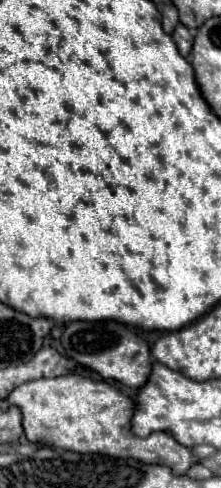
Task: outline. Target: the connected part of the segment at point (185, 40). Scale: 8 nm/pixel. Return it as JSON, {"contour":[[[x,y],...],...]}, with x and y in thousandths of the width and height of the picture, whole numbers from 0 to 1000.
{"contour":[[[801,49],[792,66],[783,66],[774,74],[783,74],[783,86],[792,86],[801,98],[810,98],[810,111],[819,111],[828,119],[855,119],[855,107],[864,107],[864,94],[873,94],[873,74],[864,74],[864,66],[855,66],[828,49]]]}

